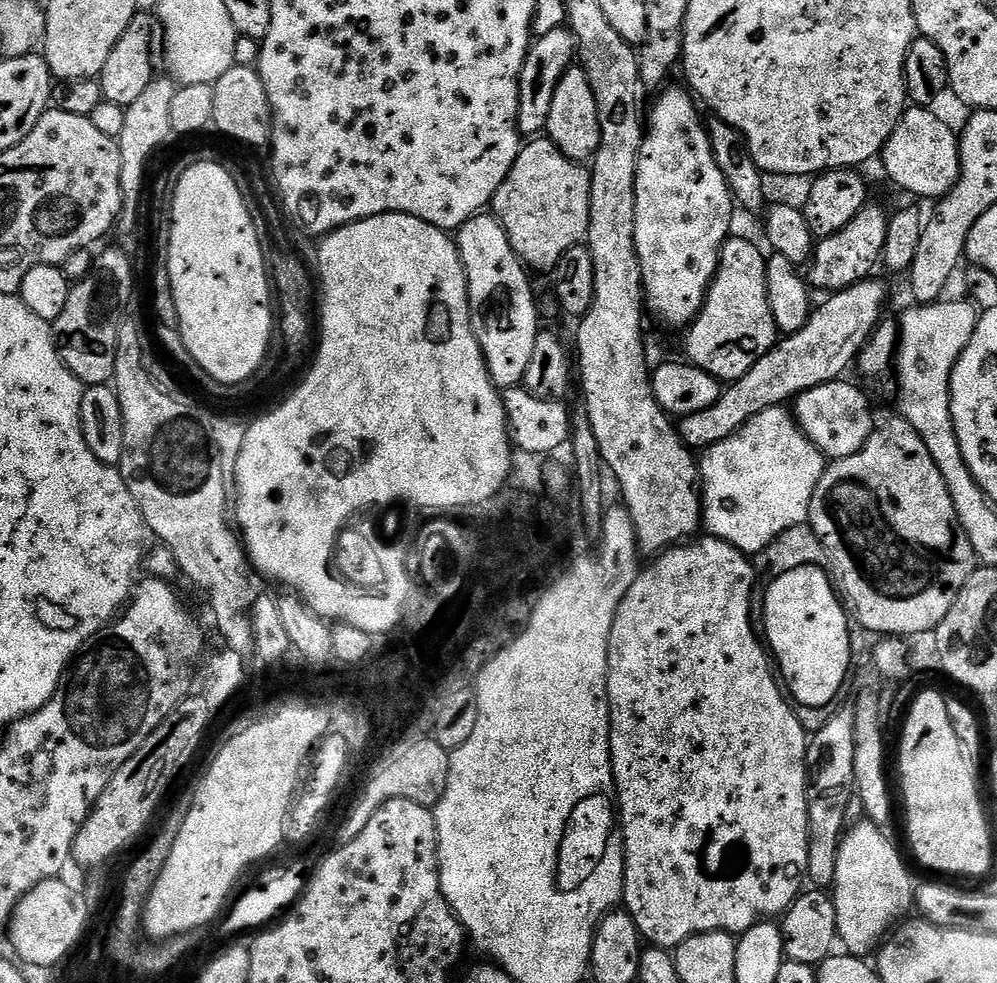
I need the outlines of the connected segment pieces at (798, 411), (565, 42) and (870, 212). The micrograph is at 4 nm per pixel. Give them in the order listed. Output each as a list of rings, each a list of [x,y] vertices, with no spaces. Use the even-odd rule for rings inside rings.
[[[844,378],[831,380],[829,384],[800,393],[794,400],[794,405],[796,404],[794,419],[800,431],[829,461],[850,458],[850,454],[858,454],[858,450],[866,446],[874,430],[872,404],[868,401],[867,394],[858,385],[847,384],[846,381]]]
[[[567,27],[550,31],[550,34],[539,37],[529,47],[528,57],[522,66],[520,89],[518,90],[518,122],[520,135],[524,138],[536,138],[548,127],[550,118],[550,102],[554,102],[554,90],[558,90],[558,82],[568,68],[573,67],[577,59],[576,40]]]
[[[869,202],[846,222],[846,226],[842,226],[842,230],[838,230],[838,234],[823,237],[815,245],[806,268],[809,285],[813,289],[821,288],[824,294],[831,294],[869,279],[873,275],[872,267],[881,263],[889,219],[887,211],[884,213],[875,202]]]

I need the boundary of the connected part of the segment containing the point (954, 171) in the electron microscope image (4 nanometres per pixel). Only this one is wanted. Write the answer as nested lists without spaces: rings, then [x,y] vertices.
[[[912,106],[898,122],[894,134],[882,153],[884,172],[900,188],[912,196],[925,196],[939,201],[954,186],[960,173],[960,141],[958,134],[934,116],[928,106]]]

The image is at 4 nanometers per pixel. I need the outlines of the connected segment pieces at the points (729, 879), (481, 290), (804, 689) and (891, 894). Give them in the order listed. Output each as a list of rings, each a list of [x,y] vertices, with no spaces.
[[[700,539],[678,544],[666,552],[659,553],[653,559],[656,561],[641,571],[616,610],[608,643],[610,758],[612,777],[616,783],[618,828],[622,833],[624,846],[622,904],[634,918],[641,937],[649,945],[665,950],[675,950],[682,942],[703,932],[739,934],[769,918],[779,917],[787,912],[805,887],[808,870],[810,736],[807,731],[804,733],[804,724],[796,717],[797,709],[786,699],[774,675],[769,653],[757,629],[756,632],[752,629],[752,587],[755,586],[756,580],[758,581],[758,573],[753,561],[725,540]]]
[[[491,214],[471,216],[454,239],[468,283],[472,329],[488,363],[490,378],[501,390],[523,385],[526,366],[530,366],[534,354],[534,342],[542,331],[538,296],[536,300],[528,281],[529,269],[510,246],[506,230]]]
[[[798,566],[798,570],[786,570],[769,584],[764,592],[762,636],[778,665],[783,687],[801,709],[824,708],[839,694],[852,664],[849,613],[829,573],[820,568]]]
[[[871,822],[863,823],[853,828],[851,825],[840,839],[834,899],[836,935],[842,948],[844,944],[843,951],[850,956],[868,958],[893,931],[894,925],[909,915],[908,907],[911,909],[914,904],[914,883],[899,850],[888,841],[885,829]]]

